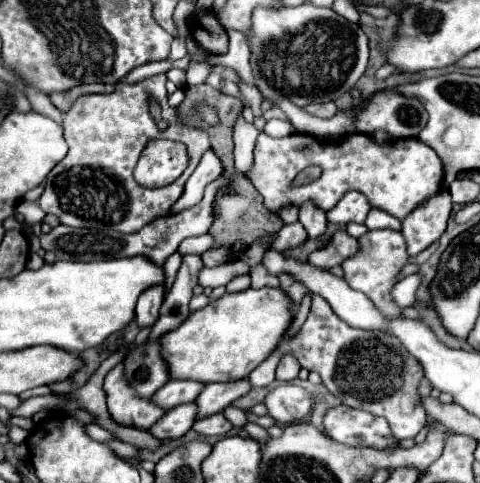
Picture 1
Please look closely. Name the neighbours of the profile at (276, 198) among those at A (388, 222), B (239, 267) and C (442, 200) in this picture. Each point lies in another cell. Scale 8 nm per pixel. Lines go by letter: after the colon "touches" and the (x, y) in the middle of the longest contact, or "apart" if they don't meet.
A: touches (386, 212)
B: apart
C: touches (422, 203)

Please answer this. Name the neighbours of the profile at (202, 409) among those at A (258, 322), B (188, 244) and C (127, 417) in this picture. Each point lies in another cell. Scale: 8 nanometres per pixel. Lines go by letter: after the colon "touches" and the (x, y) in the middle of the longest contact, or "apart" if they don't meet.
A: touches (226, 382)
B: apart
C: apart

